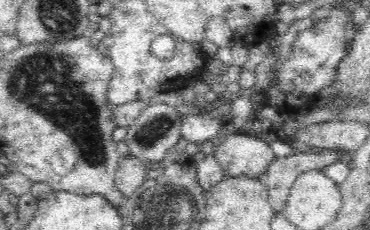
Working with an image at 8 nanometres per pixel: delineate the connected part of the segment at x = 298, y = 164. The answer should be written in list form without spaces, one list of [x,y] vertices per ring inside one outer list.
[[[326,149],[307,152],[296,151],[289,157],[279,157],[264,177],[268,190],[268,199],[275,211],[286,210],[286,201],[293,183],[301,173],[312,169],[323,170],[338,164],[348,153],[346,149]]]

